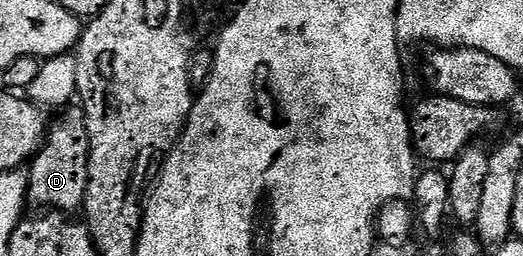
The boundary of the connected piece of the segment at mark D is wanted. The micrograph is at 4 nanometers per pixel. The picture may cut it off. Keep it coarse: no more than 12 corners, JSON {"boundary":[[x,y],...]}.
{"boundary":[[83,109],[64,112],[27,171],[28,202],[79,211],[92,155]]}

